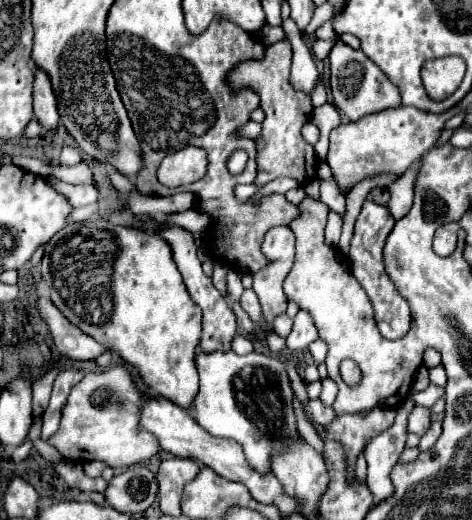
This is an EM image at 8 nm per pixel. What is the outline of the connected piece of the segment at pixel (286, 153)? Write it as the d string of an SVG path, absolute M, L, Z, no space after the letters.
M278 40L276 44L264 48L264 58L254 58L252 62L240 62L240 66L236 66L232 74L228 74L228 84L234 91L244 90L244 86L248 86L256 90L256 94L260 94L260 108L266 114L262 122L262 138L256 140L258 148L258 158L256 158L258 176L254 182L256 186L264 186L274 178L282 176L294 178L298 186L304 186L316 176L316 164L318 164L316 152L300 134L302 126L310 120L312 104L310 96L290 86L288 82L290 66L292 66L292 46L288 40Z

